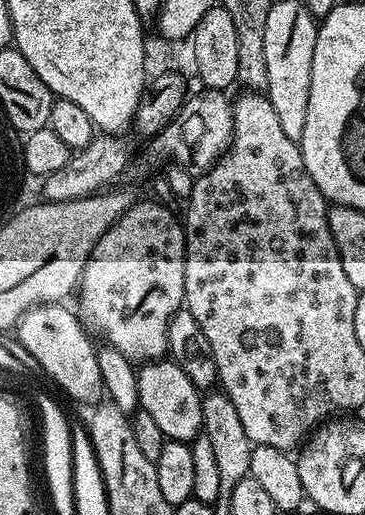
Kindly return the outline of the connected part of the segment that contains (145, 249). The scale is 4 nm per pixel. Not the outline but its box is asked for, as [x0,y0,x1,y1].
[77,202,187,365]

